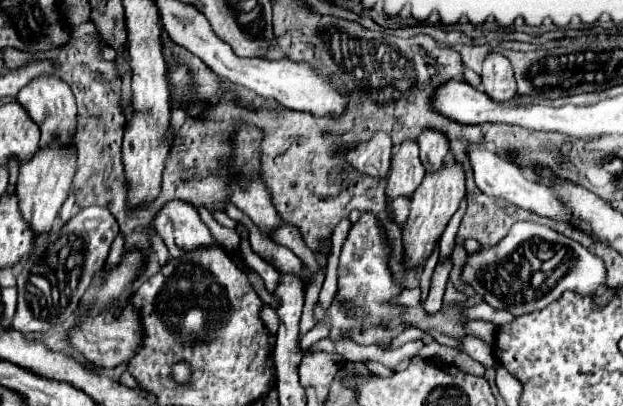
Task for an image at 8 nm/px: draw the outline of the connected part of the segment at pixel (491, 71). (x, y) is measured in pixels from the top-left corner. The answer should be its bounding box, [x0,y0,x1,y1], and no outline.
[483,53,517,101]

